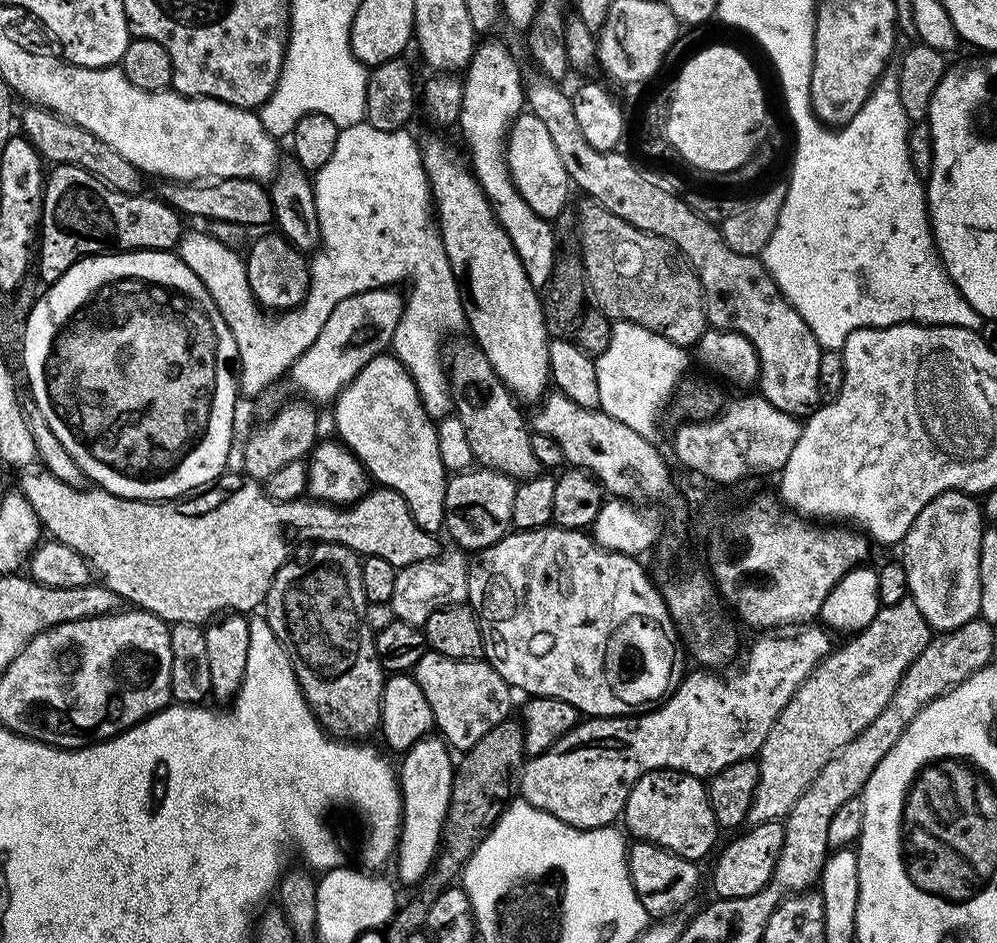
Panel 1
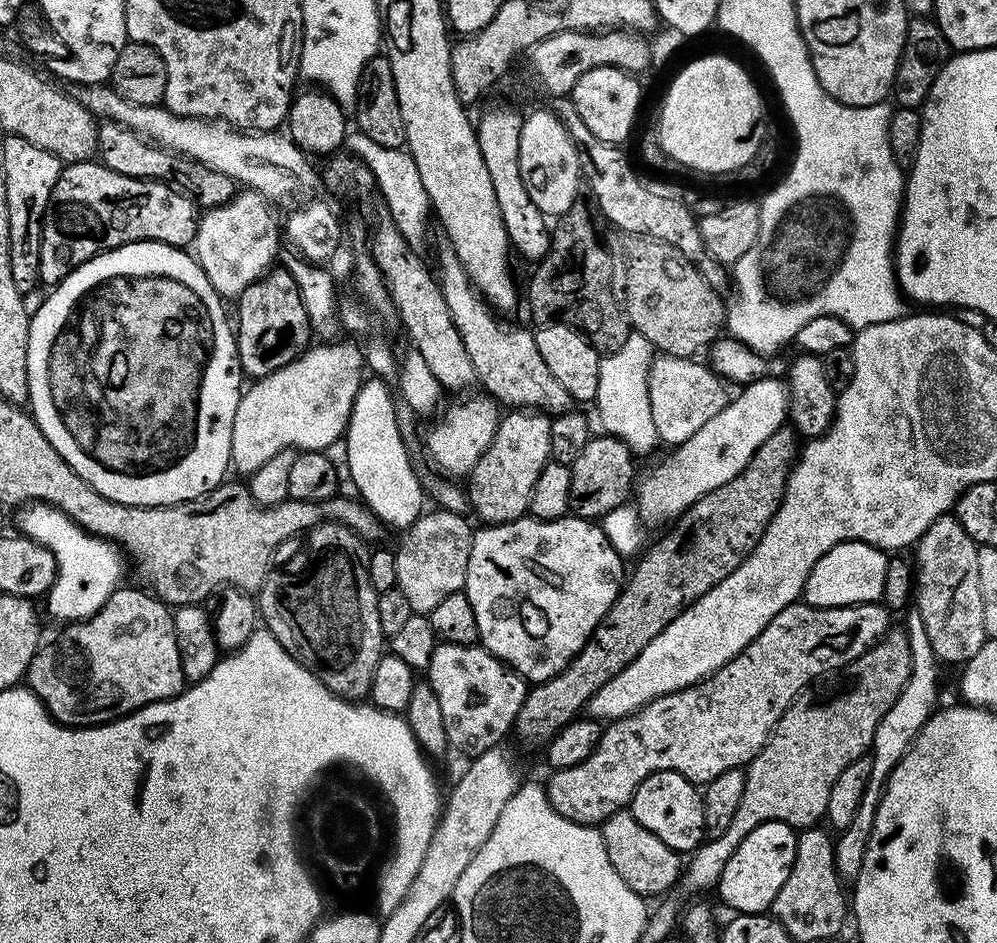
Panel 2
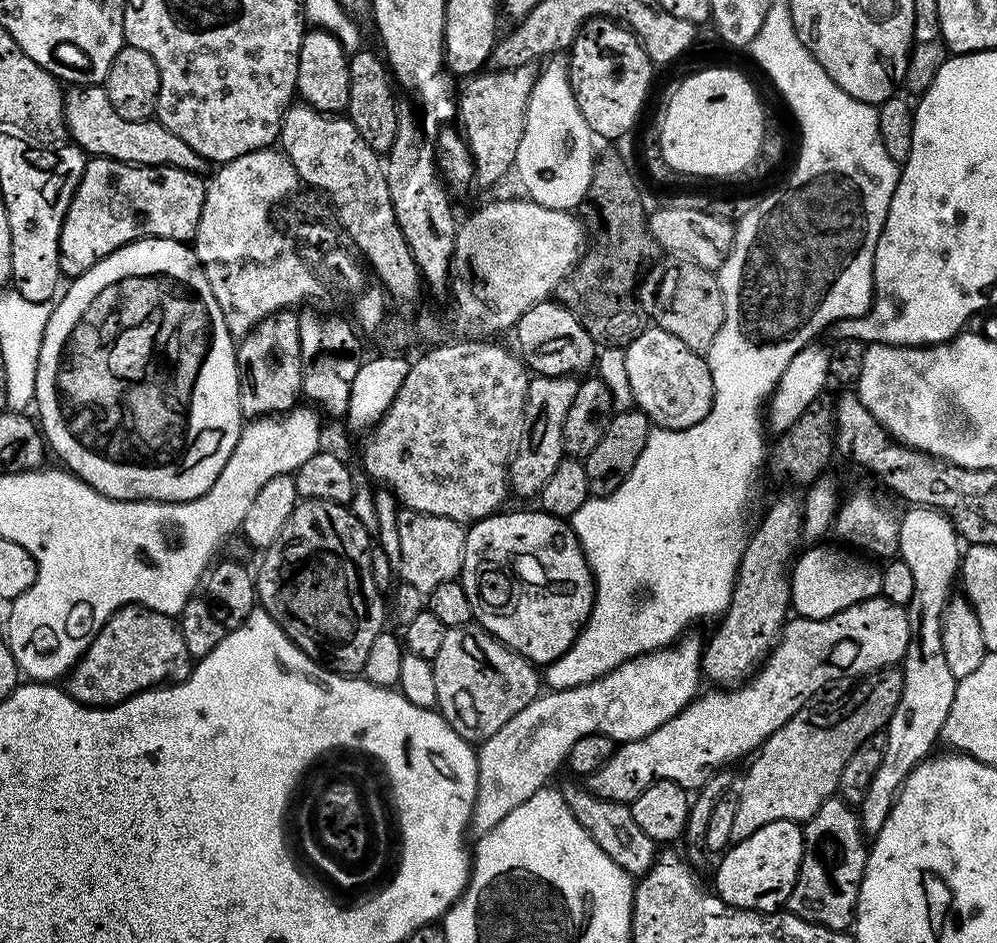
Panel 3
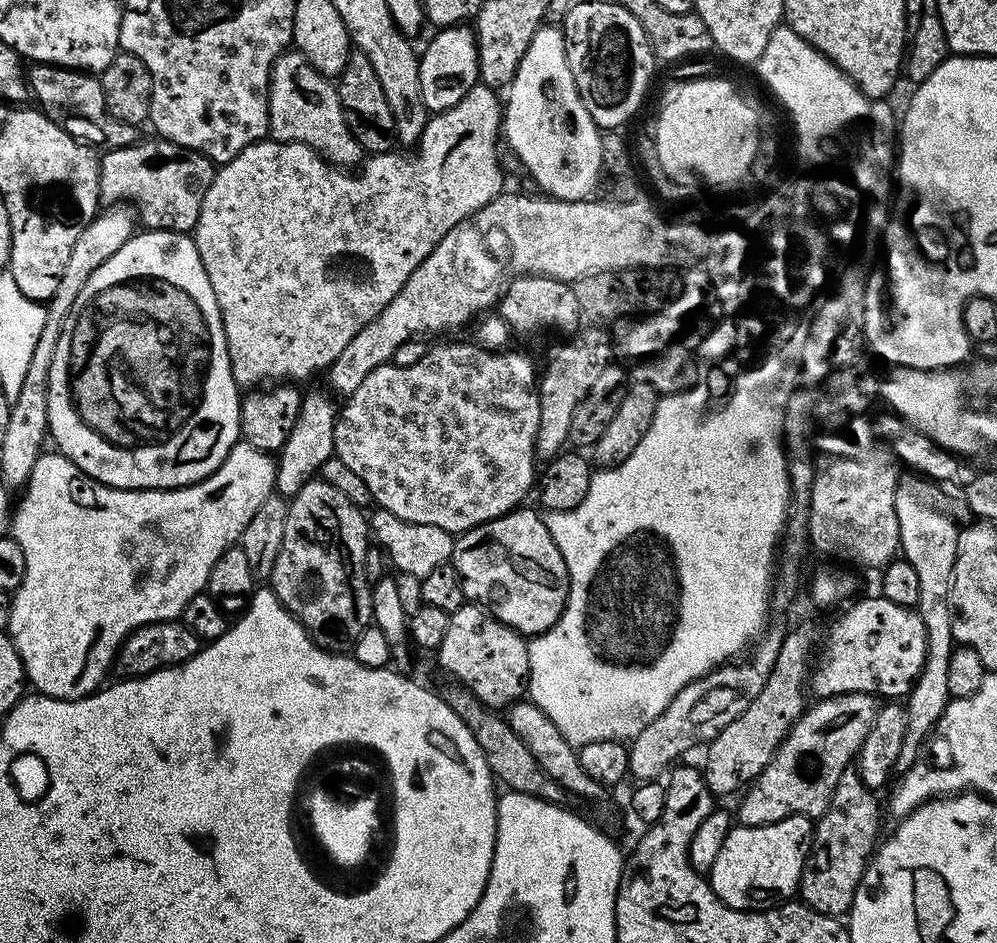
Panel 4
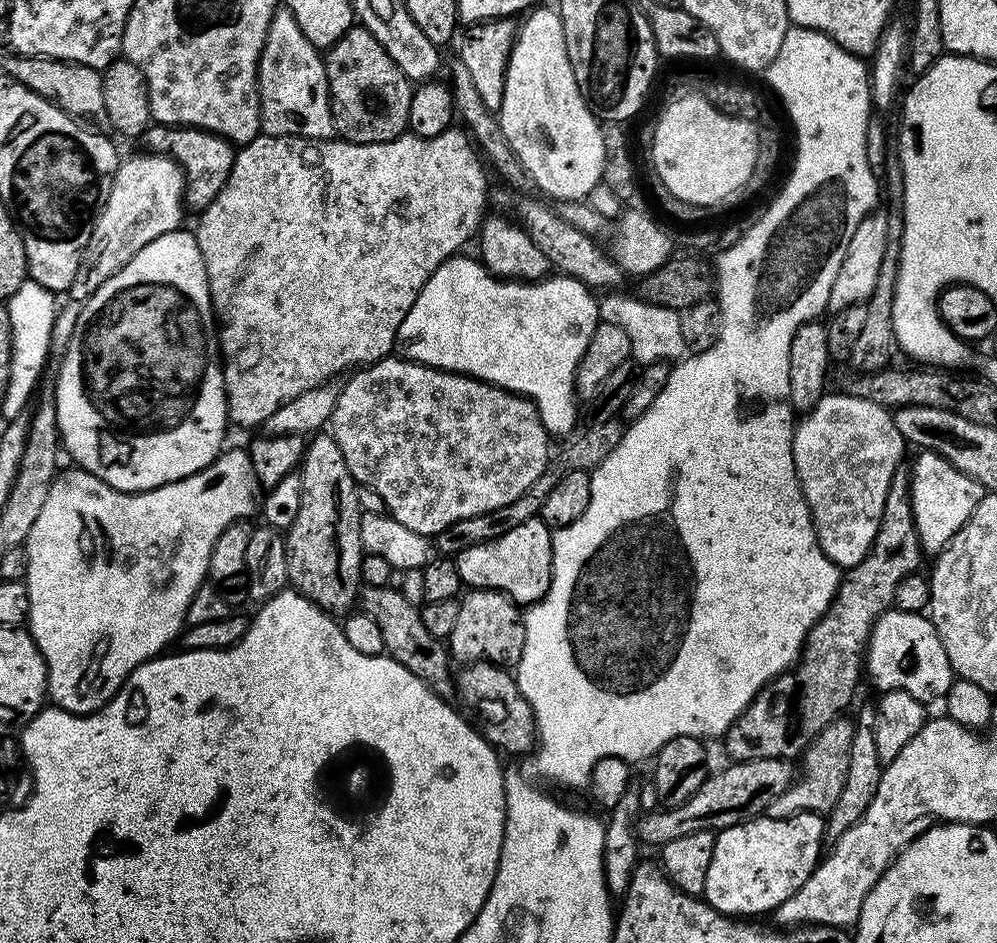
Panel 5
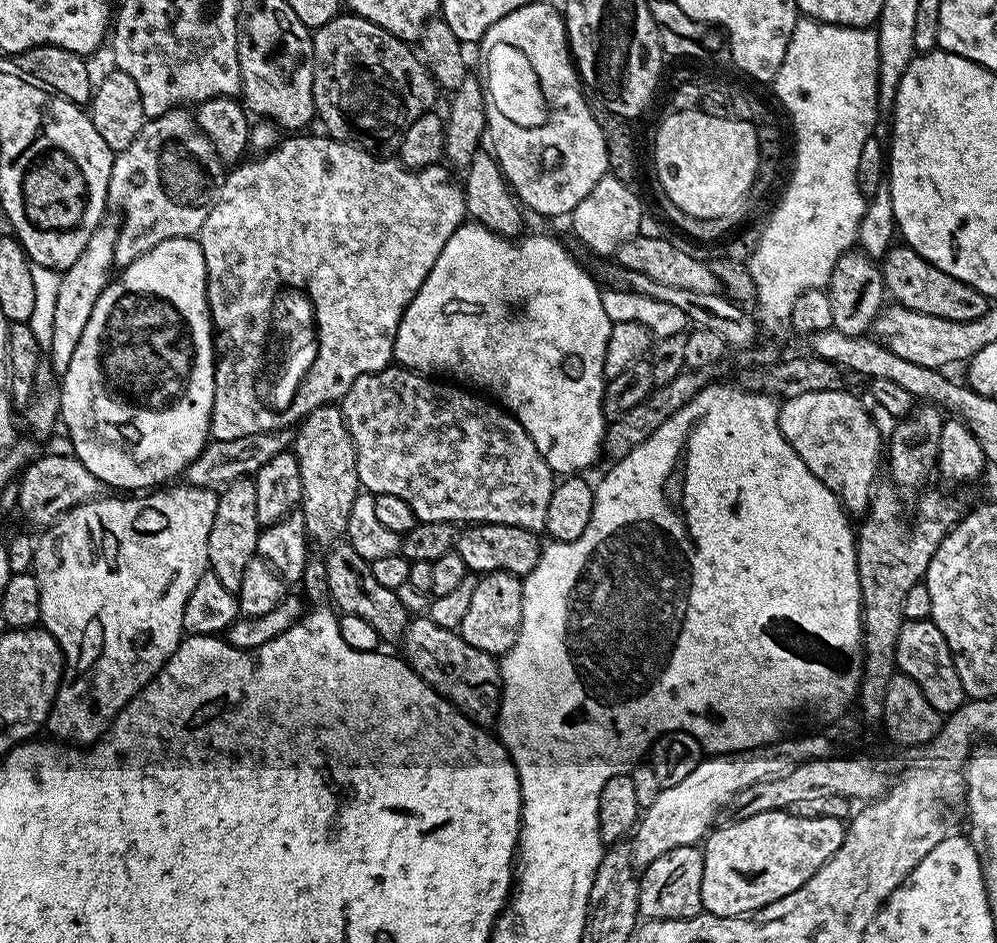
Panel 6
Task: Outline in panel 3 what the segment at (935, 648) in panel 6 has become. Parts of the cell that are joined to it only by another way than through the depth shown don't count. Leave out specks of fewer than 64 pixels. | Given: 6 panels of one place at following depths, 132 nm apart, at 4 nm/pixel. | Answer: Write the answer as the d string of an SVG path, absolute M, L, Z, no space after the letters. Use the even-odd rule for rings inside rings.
M881 595L858 602L830 618L811 620L805 616L796 616L789 619L782 629L780 639L764 657L762 666L757 667L756 671L747 677L746 682L727 690L712 690L716 692L708 692L705 696L697 695L691 704L685 706L658 730L646 734L641 740L623 741L613 751L611 758L598 771L587 777L587 791L601 796L603 800L631 805L632 801L638 798L638 794L642 794L642 790L649 788L655 780L672 780L686 790L699 789L706 779L706 774L721 766L728 766L724 764L738 759L739 756L747 757L755 753L765 740L772 737L791 716L801 712L811 701L808 699L815 692L822 691L831 680L844 675L856 678L861 674L899 665L903 661L909 642L910 626L907 611Z

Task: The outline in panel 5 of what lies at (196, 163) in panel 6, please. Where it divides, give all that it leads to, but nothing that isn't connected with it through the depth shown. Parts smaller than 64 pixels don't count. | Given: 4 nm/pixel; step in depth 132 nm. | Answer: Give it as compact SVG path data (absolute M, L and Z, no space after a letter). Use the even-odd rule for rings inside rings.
M144 150L141 153L141 156L132 156L129 160L121 159L120 167L114 174L110 194L94 222L90 242L86 242L84 253L78 262L78 274L74 274L74 282L66 293L67 299L70 298L72 301L69 304L61 303L54 318L49 340L50 352L53 357L62 358L66 354L66 350L70 346L70 338L74 338L74 326L78 326L80 309L92 297L94 290L98 290L98 286L102 286L102 282L106 282L106 278L118 274L118 270L122 270L122 266L126 266L126 262L130 262L130 258L134 258L134 254L138 254L138 250L142 250L142 246L150 246L150 242L154 242L154 238L162 238L162 234L170 234L183 225L180 224L184 220L184 212L186 213L183 168L179 168L170 157L161 156L158 152Z

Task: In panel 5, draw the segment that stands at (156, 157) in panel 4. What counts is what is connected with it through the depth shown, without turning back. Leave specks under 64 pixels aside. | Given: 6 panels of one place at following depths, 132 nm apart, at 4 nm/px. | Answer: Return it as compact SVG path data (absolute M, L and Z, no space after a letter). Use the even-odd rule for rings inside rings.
M151 123L142 137L143 147L150 152L168 156L184 170L184 203L193 213L199 214L218 198L222 186L230 178L230 170L236 161L237 149L218 134L201 128L181 128L174 124Z

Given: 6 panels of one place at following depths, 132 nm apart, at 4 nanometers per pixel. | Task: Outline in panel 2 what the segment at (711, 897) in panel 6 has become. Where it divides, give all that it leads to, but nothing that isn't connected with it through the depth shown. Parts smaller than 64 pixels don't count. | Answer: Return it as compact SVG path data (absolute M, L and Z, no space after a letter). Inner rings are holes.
M771 820L742 838L742 846L730 854L730 862L726 862L718 885L718 893L733 908L733 913L764 914L771 909L778 890L782 890L782 882L786 882L792 869L797 835L797 829L786 822Z

